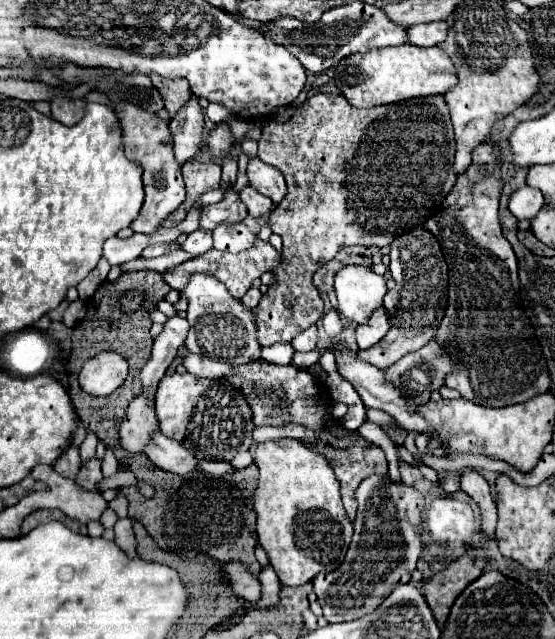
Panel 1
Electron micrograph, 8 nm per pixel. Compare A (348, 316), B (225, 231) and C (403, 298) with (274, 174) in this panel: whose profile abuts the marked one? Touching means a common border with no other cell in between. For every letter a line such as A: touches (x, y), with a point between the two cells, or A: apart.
A: apart
B: apart
C: apart

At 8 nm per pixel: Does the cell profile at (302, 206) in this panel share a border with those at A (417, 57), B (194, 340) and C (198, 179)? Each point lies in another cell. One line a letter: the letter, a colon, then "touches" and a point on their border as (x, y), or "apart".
A: touches (387, 103)
B: touches (257, 328)
C: apart

